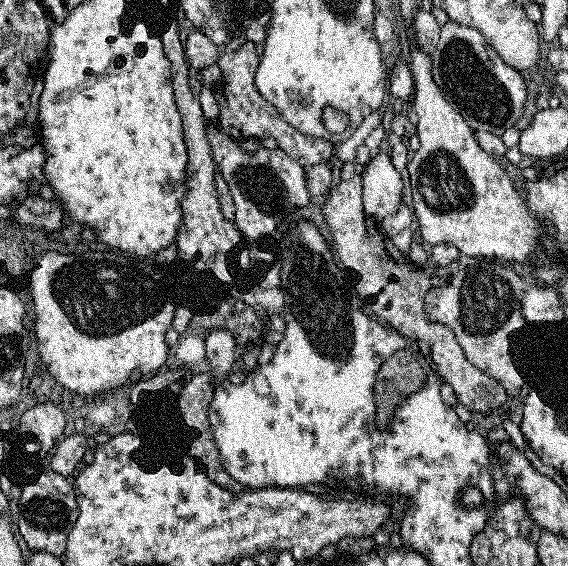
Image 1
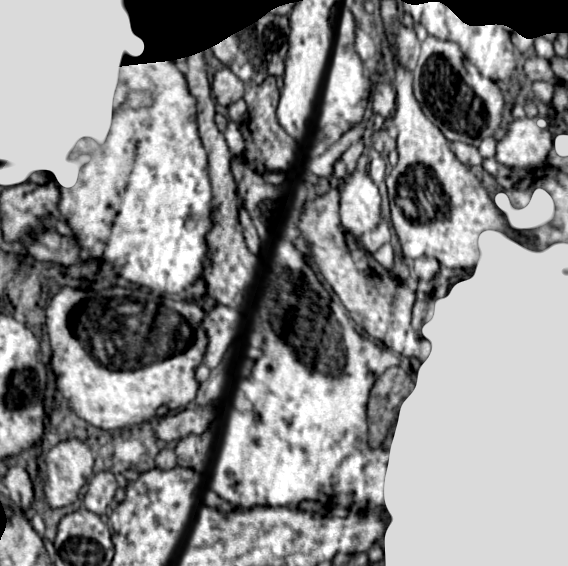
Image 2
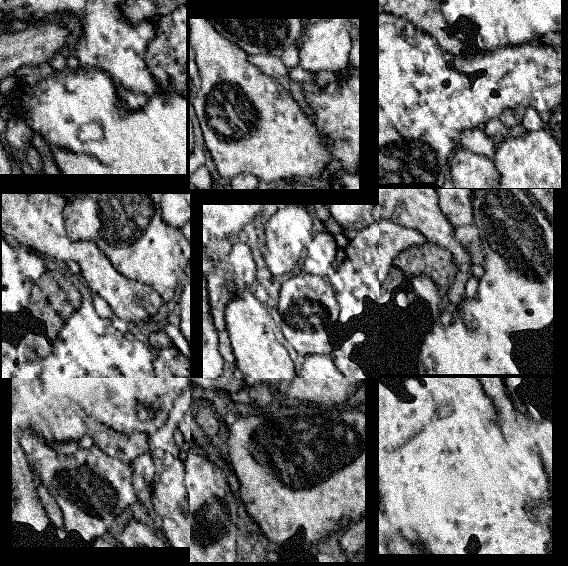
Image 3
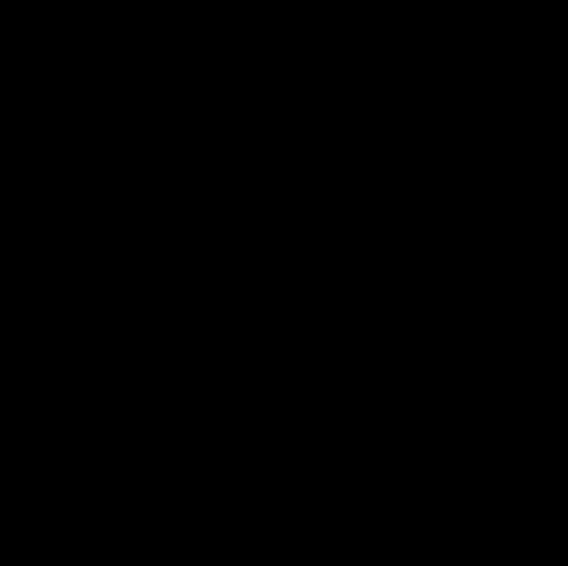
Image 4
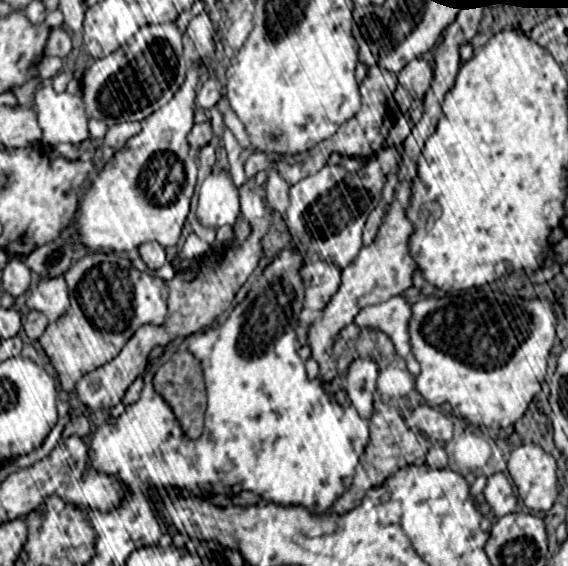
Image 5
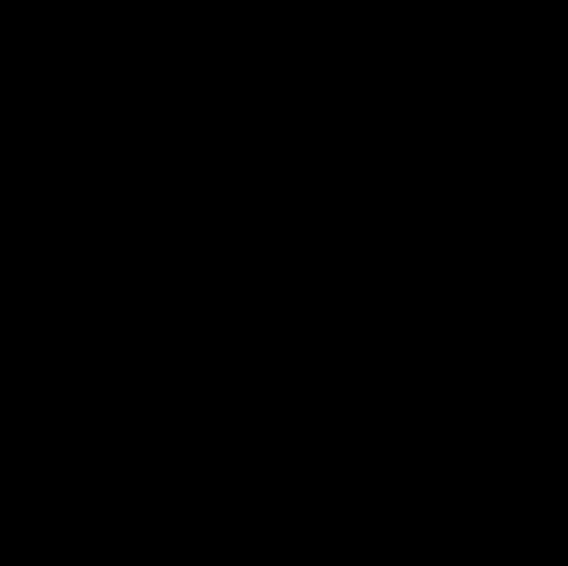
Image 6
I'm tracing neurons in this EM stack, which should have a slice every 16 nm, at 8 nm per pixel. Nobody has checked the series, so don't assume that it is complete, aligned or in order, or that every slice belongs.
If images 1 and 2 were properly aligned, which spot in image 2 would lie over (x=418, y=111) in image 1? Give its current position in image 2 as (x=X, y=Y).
(x=398, y=126)

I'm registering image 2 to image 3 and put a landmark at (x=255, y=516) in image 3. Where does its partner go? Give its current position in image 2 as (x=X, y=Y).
(x=65, y=389)

